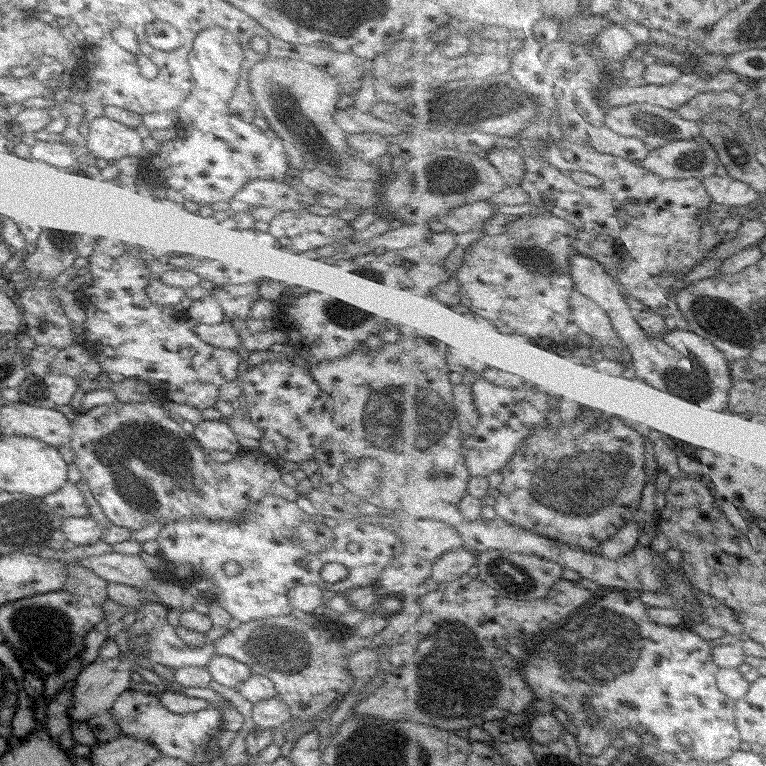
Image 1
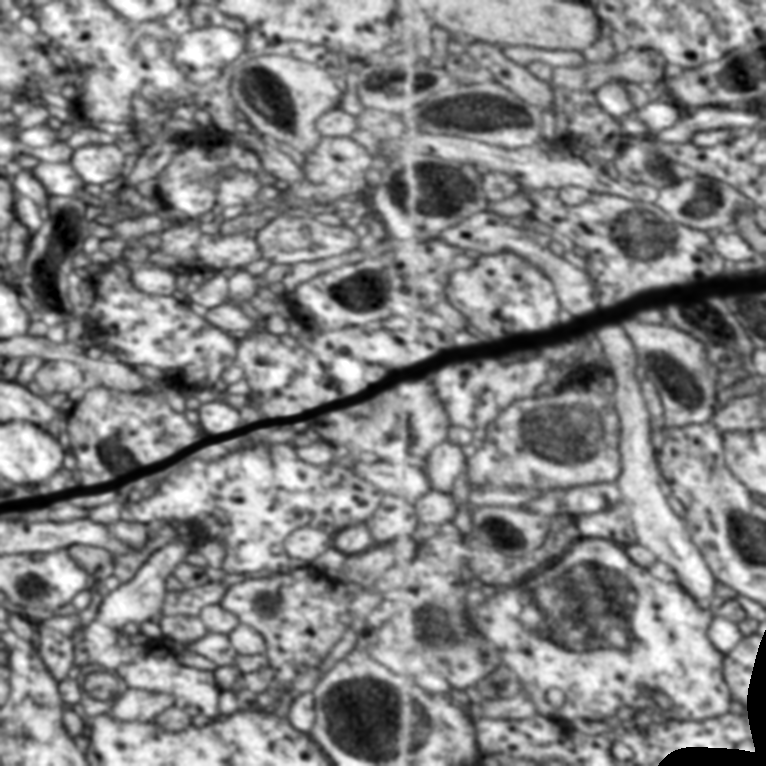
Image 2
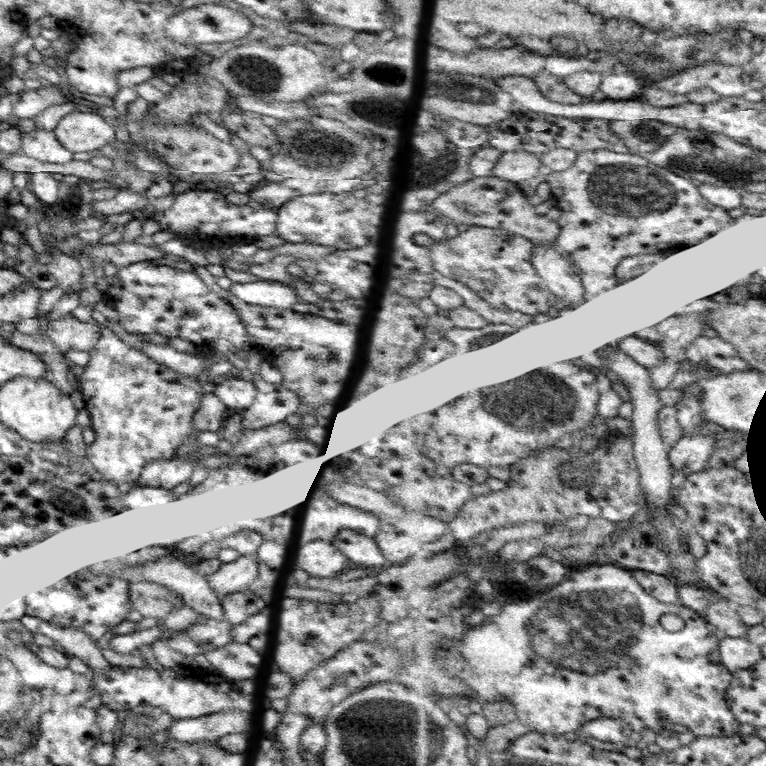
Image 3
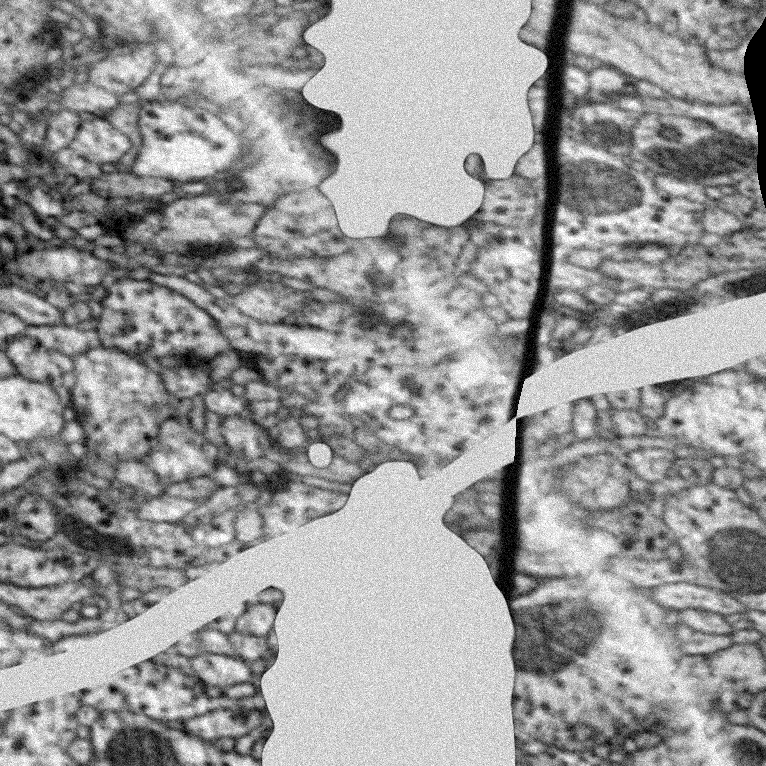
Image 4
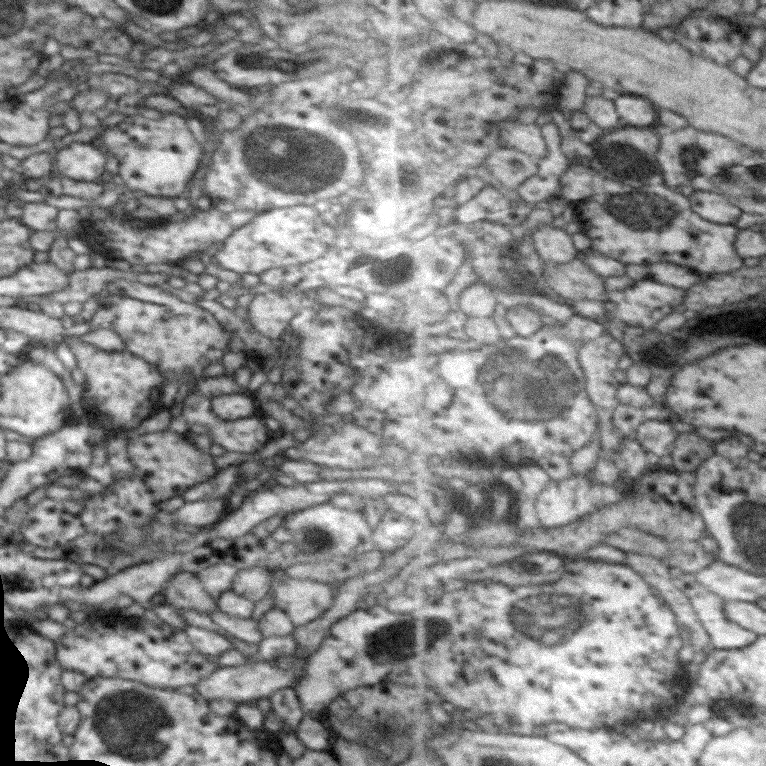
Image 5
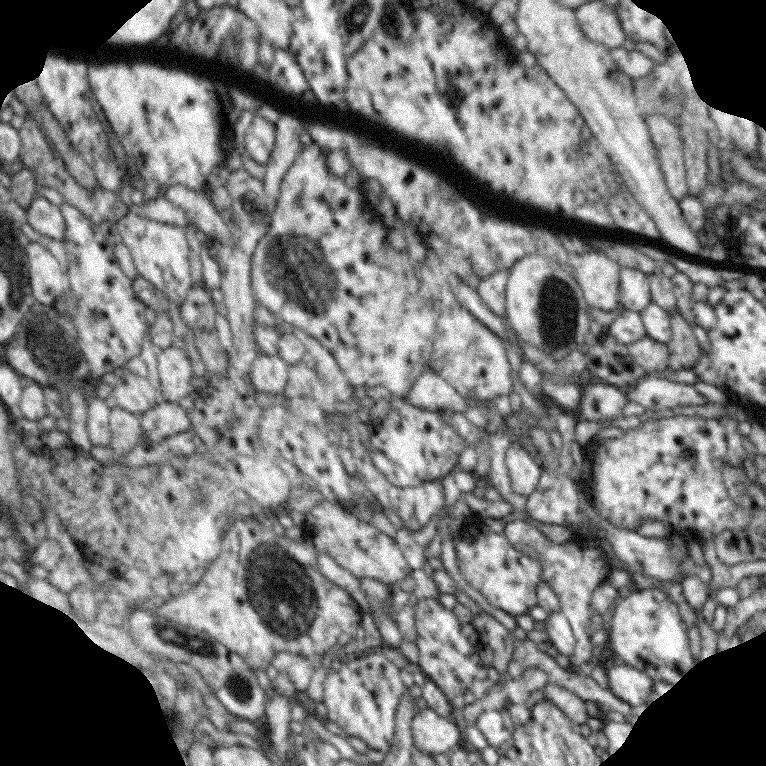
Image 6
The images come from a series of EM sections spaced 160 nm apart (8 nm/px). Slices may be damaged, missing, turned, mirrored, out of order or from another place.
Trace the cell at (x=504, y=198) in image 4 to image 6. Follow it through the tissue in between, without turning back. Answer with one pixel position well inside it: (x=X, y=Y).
(x=163, y=418)

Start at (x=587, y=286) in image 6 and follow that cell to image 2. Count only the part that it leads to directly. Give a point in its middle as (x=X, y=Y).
(x=301, y=613)

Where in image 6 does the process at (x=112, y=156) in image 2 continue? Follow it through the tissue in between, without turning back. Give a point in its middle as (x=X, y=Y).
(x=433, y=734)

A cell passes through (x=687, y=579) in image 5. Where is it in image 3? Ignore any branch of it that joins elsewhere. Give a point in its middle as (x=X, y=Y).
(x=737, y=653)

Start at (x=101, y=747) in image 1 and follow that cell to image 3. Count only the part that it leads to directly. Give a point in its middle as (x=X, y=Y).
(x=209, y=729)

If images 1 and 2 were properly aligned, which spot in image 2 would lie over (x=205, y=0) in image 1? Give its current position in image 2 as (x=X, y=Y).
(x=195, y=6)

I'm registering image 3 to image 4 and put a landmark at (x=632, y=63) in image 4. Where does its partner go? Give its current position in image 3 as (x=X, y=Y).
(x=641, y=72)

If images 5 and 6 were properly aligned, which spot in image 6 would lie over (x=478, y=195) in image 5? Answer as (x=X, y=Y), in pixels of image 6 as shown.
(x=175, y=430)

